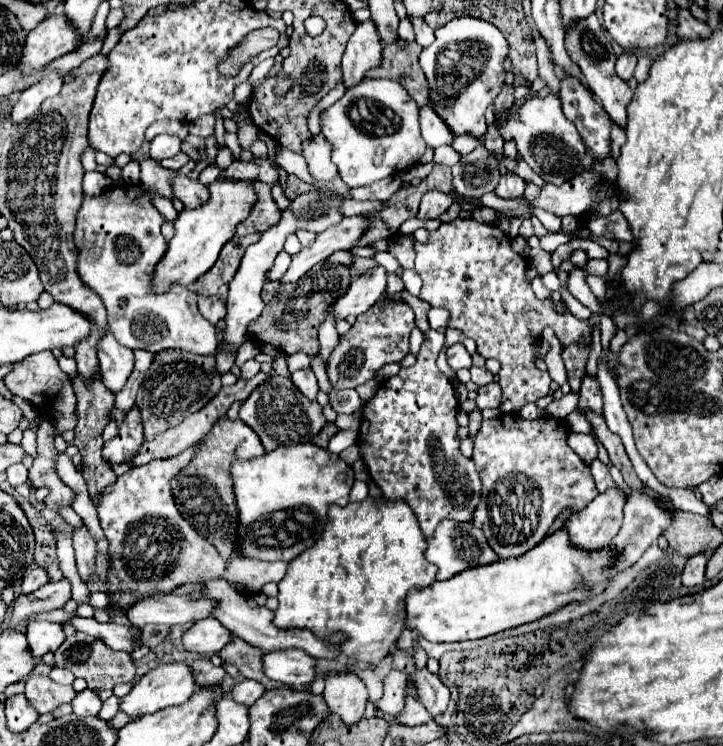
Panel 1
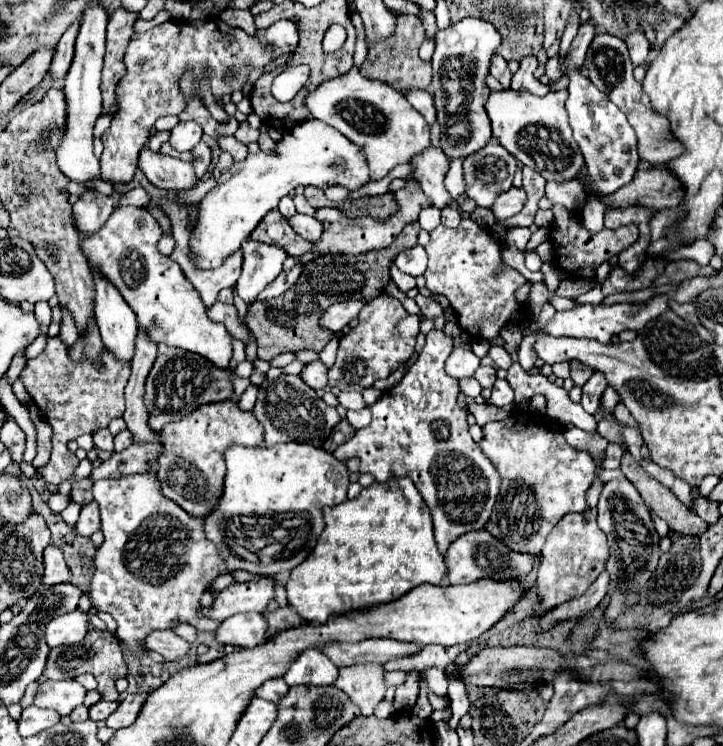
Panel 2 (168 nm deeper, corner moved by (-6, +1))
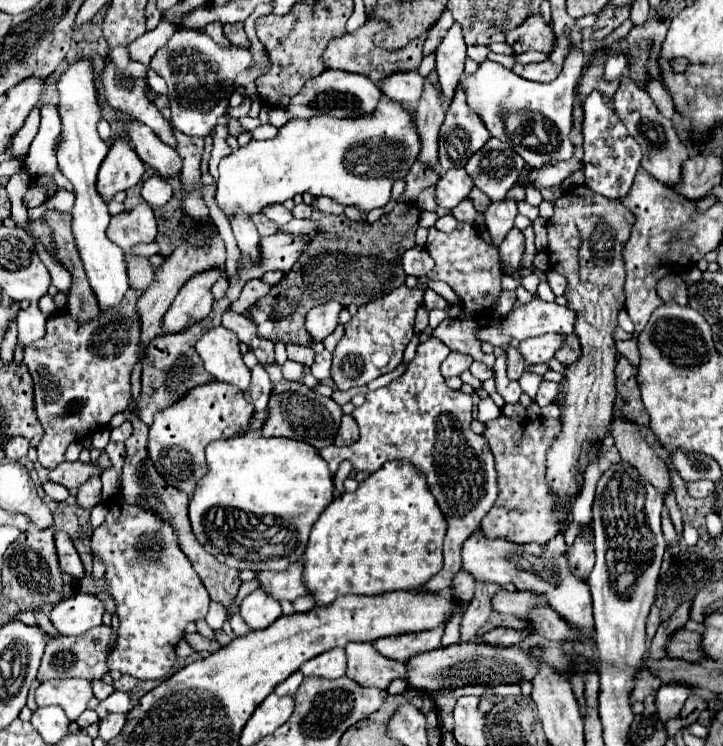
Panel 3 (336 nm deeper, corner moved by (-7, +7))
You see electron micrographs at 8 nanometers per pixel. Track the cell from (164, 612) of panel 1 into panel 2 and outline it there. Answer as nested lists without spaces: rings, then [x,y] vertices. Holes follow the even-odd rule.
[[[259,577],[223,589],[215,597],[213,607],[203,609],[203,615],[223,621],[237,613],[247,613],[247,611],[263,613],[271,599],[275,599],[275,581],[271,577]]]

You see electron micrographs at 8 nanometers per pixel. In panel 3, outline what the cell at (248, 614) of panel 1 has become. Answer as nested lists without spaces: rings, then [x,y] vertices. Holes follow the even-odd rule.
[[[444,625],[432,631],[424,633],[406,633],[406,635],[394,635],[394,637],[384,637],[374,641],[372,645],[376,651],[388,659],[394,661],[408,661],[416,653],[426,653],[434,651],[440,647],[440,637],[444,633]]]

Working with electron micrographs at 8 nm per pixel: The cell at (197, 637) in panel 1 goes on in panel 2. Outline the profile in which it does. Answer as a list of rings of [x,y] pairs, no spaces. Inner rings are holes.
[[[261,613],[251,615],[233,615],[225,619],[215,633],[217,641],[239,647],[257,647],[267,639],[267,619]]]

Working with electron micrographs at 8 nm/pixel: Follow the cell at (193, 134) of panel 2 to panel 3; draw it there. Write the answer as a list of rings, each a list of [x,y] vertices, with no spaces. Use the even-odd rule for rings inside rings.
[[[176,31],[174,37],[158,49],[152,57],[150,67],[166,79],[168,99],[172,111],[172,125],[184,135],[206,137],[216,125],[216,119],[224,115],[232,83],[238,71],[246,69],[252,63],[248,49],[230,45],[228,49],[218,47],[206,33],[196,31]]]

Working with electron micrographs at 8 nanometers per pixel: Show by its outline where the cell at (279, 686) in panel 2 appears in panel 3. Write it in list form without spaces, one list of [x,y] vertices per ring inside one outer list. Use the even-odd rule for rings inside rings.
[[[296,671],[296,673],[292,673],[288,679],[284,679],[280,685],[276,685],[276,687],[274,687],[274,693],[276,693],[276,695],[294,695],[302,679],[304,679],[304,675],[302,675],[300,671]]]

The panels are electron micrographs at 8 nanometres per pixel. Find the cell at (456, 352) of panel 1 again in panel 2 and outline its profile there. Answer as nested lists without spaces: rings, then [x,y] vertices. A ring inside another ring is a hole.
[[[455,347],[451,357],[447,359],[445,371],[447,371],[447,375],[451,375],[455,379],[463,379],[463,377],[473,377],[477,367],[479,367],[479,359],[475,357],[475,353],[469,347]]]

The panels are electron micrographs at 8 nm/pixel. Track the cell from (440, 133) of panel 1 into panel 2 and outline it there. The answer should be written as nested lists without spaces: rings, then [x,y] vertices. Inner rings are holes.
[[[405,91],[403,95],[425,117],[429,125],[435,123],[435,107],[433,107],[433,97],[429,91]]]

